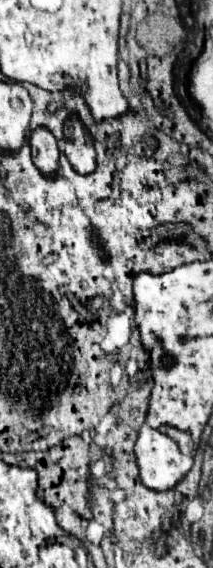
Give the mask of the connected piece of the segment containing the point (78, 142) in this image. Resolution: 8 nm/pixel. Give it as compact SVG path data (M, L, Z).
M67 120L65 122L63 152L65 152L65 156L71 162L75 172L93 174L97 170L93 138L89 136L89 132L77 120Z

